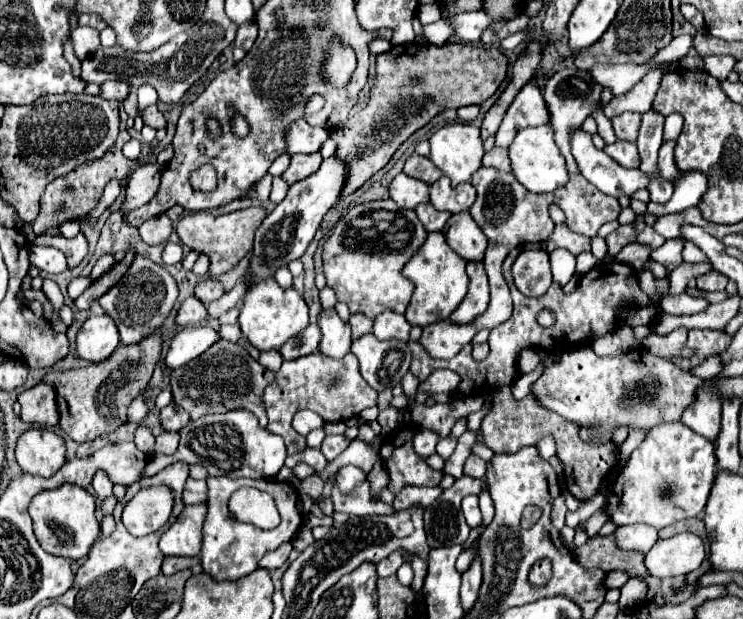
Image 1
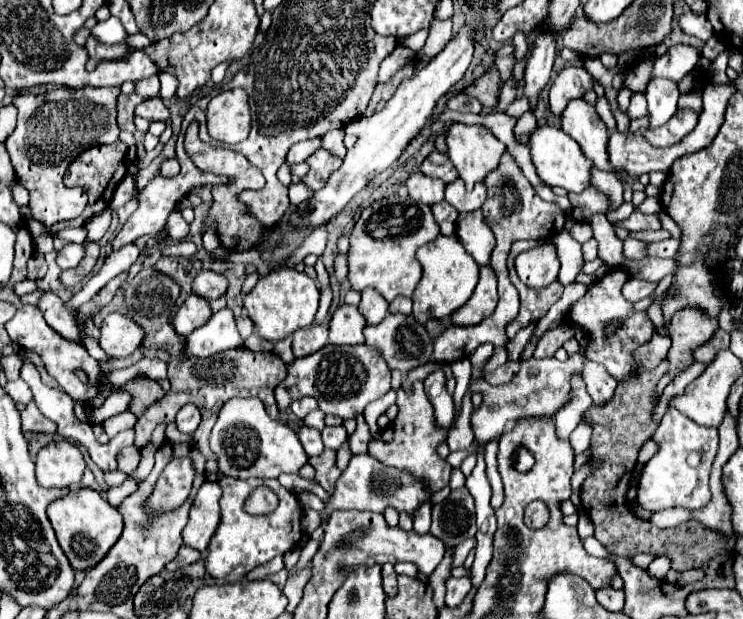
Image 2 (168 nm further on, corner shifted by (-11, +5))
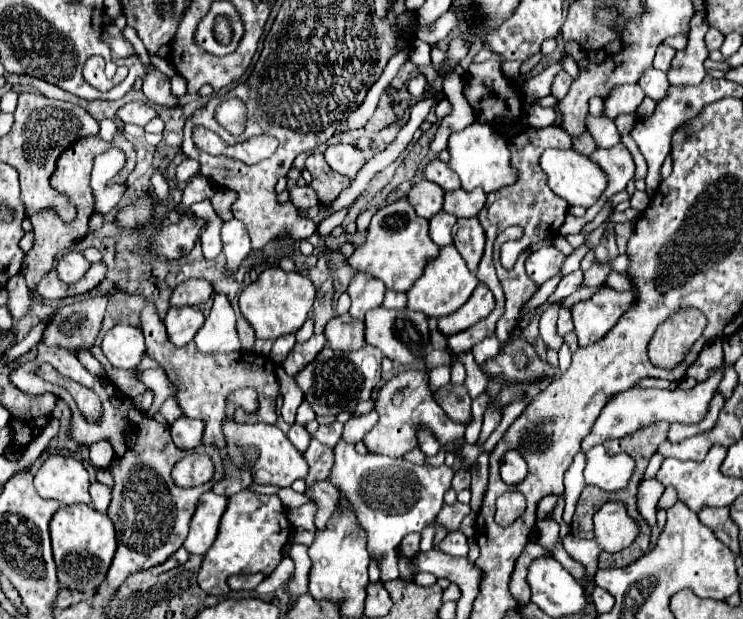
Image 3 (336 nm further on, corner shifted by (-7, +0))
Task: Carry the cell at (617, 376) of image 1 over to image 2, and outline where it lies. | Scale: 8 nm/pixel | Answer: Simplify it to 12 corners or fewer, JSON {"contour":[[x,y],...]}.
{"contour":[[528,359],[508,385],[488,385],[472,413],[476,441],[508,423],[552,417],[572,399],[568,361]]}

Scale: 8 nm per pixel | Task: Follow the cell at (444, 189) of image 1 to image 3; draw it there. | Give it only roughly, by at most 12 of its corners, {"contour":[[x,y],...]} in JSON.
{"contour":[[480,188],[446,192],[444,210],[456,218],[474,218],[486,204]]}

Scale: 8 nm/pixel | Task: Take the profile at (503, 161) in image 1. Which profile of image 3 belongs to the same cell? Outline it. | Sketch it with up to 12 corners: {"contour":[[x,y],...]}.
{"contour":[[526,106],[526,122],[546,128],[554,124],[556,110],[542,106]]}

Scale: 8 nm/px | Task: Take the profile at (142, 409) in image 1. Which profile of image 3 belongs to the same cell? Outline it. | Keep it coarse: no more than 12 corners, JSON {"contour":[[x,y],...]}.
{"contour":[[216,294],[194,338],[200,352],[240,350],[236,314]]}

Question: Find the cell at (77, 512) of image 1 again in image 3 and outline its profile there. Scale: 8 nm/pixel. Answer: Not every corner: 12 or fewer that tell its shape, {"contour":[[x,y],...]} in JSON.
{"contour":[[86,504],[50,522],[60,586],[94,592],[116,552],[112,520]]}

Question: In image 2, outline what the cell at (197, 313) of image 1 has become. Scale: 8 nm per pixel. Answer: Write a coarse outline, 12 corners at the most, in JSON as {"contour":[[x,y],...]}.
{"contour":[[190,295],[174,317],[178,335],[190,335],[212,317],[210,303]]}

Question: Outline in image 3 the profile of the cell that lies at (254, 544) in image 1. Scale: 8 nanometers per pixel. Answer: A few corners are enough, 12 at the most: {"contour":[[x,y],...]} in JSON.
{"contour":[[276,496],[228,498],[200,588],[228,596],[232,574],[268,578],[290,528]]}

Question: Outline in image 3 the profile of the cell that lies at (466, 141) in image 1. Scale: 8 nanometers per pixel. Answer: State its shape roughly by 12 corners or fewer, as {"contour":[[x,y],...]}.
{"contour":[[470,124],[448,140],[462,188],[516,182],[506,138]]}

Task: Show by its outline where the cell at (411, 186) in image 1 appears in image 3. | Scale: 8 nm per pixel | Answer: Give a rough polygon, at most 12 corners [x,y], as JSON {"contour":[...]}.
{"contour":[[430,180],[410,190],[408,202],[430,220],[442,210],[444,190]]}

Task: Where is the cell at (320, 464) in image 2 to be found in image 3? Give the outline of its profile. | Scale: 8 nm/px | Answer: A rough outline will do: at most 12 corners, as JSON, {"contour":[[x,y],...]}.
{"contour":[[312,438],[304,458],[306,484],[326,480],[334,464],[332,448]]}

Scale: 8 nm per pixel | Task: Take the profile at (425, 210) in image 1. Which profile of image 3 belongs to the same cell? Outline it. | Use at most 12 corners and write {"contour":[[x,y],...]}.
{"contour":[[438,212],[430,220],[430,238],[438,246],[452,244],[456,218]]}

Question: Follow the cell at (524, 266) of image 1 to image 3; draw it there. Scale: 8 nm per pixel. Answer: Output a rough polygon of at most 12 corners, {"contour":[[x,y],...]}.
{"contour":[[554,246],[532,252],[528,276],[540,286],[562,268],[564,254]]}

